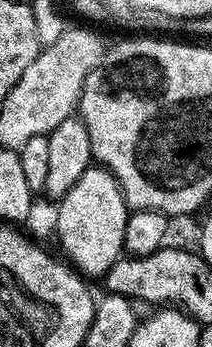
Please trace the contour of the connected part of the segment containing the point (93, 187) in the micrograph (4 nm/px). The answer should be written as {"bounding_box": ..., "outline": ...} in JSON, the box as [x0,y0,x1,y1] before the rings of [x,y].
{"bounding_box":[55,164,129,279],"outline":[[[93,164],[69,188],[63,198],[58,199],[59,211],[55,214],[55,230],[59,233],[59,242],[67,253],[66,261],[84,279],[102,279],[113,268],[118,258],[124,257],[125,224],[129,207],[117,180],[108,170]]]}

